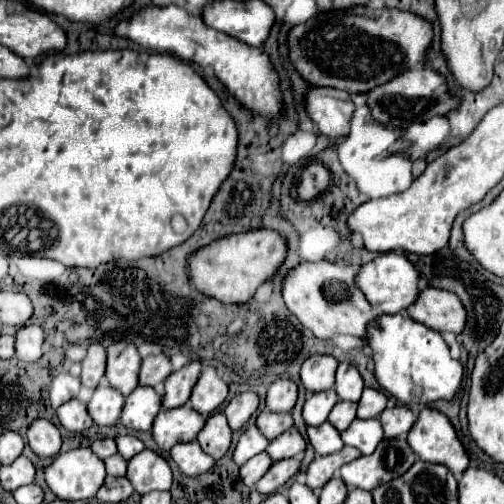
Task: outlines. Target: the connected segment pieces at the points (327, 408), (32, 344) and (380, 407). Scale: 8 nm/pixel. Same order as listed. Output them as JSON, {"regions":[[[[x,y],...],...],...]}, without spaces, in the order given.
{"regions":[[[[334,389],[330,391],[322,391],[322,393],[312,393],[302,407],[302,417],[306,425],[322,425],[328,419],[328,413],[332,411],[332,407],[336,405],[338,397],[334,393]]],[[[22,325],[16,335],[16,357],[22,361],[36,361],[42,357],[42,341],[44,341],[44,331],[40,325]]],[[[366,387],[362,393],[362,399],[358,401],[358,419],[372,419],[378,417],[386,407],[386,395],[378,389]]]]}

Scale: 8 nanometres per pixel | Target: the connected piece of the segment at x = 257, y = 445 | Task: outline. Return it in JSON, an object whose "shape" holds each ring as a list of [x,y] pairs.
{"shape":[[[250,425],[238,439],[234,447],[234,463],[244,465],[250,457],[262,453],[268,447],[268,439],[262,437],[262,433],[256,429],[256,425]]]}

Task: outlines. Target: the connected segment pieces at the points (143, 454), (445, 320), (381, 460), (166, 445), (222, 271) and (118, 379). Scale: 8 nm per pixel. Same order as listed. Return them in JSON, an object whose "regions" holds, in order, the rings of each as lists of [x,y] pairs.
{"regions":[[[[150,449],[140,451],[128,461],[128,481],[132,483],[138,495],[146,495],[154,489],[170,489],[172,485],[172,471],[166,459]]],[[[424,287],[418,293],[416,303],[408,307],[408,315],[434,331],[460,333],[466,323],[466,311],[460,299],[454,293],[436,287]]],[[[382,439],[372,455],[362,455],[344,467],[340,477],[346,487],[358,487],[372,491],[400,475],[404,475],[416,461],[406,439]]],[[[188,405],[160,411],[152,425],[152,437],[162,451],[170,451],[176,443],[194,441],[204,425],[204,417]]],[[[258,229],[248,233],[226,235],[214,243],[208,243],[206,247],[200,247],[188,257],[186,271],[190,283],[198,287],[202,295],[214,297],[222,303],[246,303],[256,293],[256,289],[264,281],[268,281],[272,273],[280,267],[284,255],[286,255],[284,239],[274,231]]],[[[118,341],[118,343],[112,343],[106,351],[108,351],[106,379],[116,391],[120,391],[126,397],[138,387],[140,355],[136,351],[136,345]]]]}

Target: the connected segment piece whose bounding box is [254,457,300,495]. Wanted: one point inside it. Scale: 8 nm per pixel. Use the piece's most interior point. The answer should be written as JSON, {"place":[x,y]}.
{"place":[281,471]}

